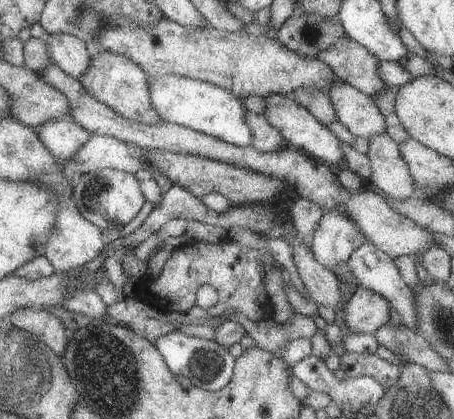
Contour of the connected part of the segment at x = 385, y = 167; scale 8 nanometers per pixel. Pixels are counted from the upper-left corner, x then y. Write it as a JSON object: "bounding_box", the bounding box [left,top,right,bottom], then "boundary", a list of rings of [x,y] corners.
{"bounding_box":[366,131,417,200],"boundary":[[[386,131],[367,138],[367,151],[371,173],[366,182],[372,182],[378,190],[393,199],[404,200],[417,193],[408,167],[400,156],[397,142]]]}

